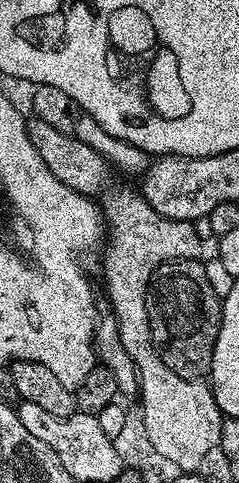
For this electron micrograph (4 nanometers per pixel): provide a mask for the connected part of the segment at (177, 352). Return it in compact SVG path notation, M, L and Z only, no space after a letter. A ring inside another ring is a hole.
M181 258L178 266L164 267L159 271L159 277L155 279L155 287L152 289L151 317L155 326L156 337L155 350L168 368L177 372L177 376L188 380L203 380L211 373L213 364L213 348L219 335L219 321L223 319L223 303L221 294L215 291L211 278L207 275L208 267L204 263L191 265L188 258Z

